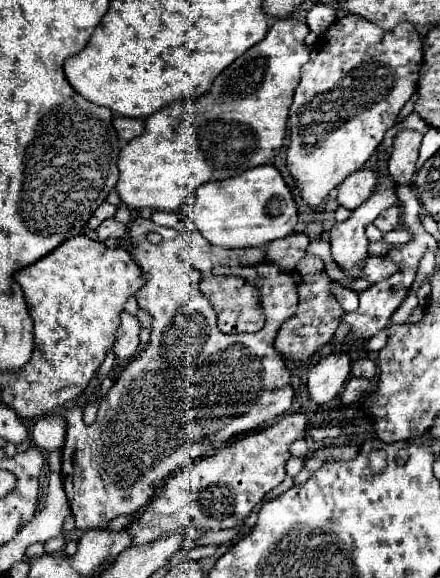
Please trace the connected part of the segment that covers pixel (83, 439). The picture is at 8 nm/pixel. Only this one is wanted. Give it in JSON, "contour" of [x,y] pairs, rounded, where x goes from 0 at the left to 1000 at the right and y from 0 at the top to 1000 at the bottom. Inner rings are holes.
{"contour":[[[309,375],[291,393],[291,410],[300,424],[300,445],[327,472],[327,497],[309,507],[314,528],[345,542],[345,587],[318,618],[309,618],[250,670],[245,683],[223,697],[223,721],[209,735],[186,728],[186,708],[159,704],[145,721],[155,732],[150,763],[141,773],[141,839],[173,898],[173,915],[241,912],[268,891],[291,891],[323,881],[391,818],[432,808],[445,794],[486,787],[514,763],[532,753],[564,749],[614,735],[627,721],[645,718],[668,687],[659,666],[659,638],[650,621],[627,607],[623,587],[636,562],[673,542],[677,497],[673,483],[627,458],[582,458],[582,462],[495,462],[491,476],[582,476],[582,500],[591,507],[591,531],[600,535],[600,569],[582,576],[500,576],[491,566],[491,538],[464,517],[450,493],[459,469],[427,458],[414,448],[418,413],[409,403],[382,393],[355,389],[345,379]],[[336,400],[368,407],[359,424],[332,413]]]}

